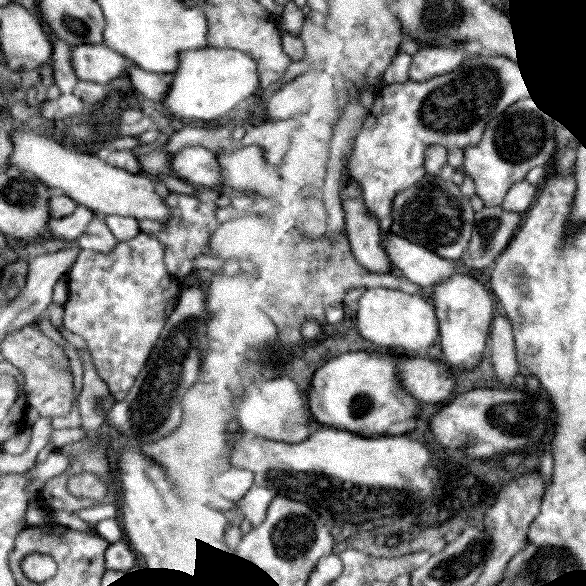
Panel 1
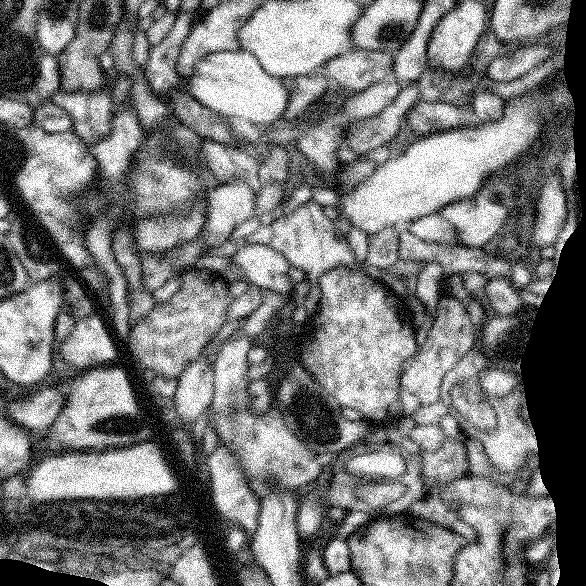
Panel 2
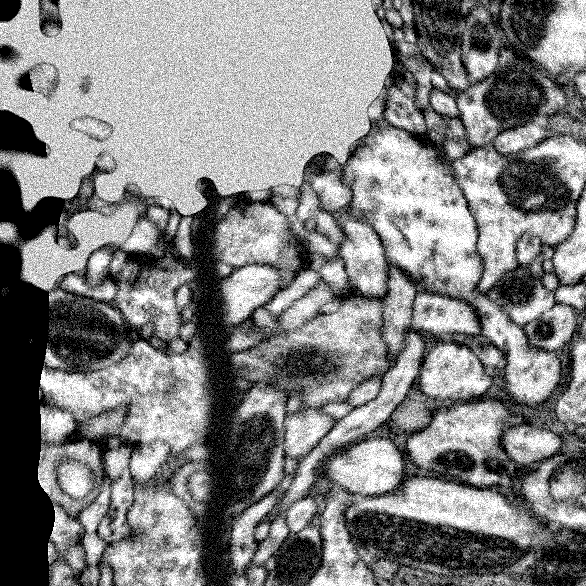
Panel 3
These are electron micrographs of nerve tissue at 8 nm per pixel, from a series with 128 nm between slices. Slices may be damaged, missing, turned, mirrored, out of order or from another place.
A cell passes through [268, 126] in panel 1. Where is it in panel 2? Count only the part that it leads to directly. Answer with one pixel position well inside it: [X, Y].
[223, 162]

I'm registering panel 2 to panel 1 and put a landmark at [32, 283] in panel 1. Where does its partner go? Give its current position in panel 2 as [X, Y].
[442, 300]

